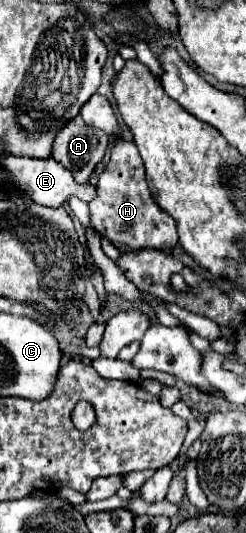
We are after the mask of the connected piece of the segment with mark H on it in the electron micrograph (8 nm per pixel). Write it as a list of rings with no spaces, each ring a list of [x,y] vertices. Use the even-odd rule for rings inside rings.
[[[120,140],[112,148],[110,164],[104,170],[104,174],[98,178],[96,190],[98,190],[96,198],[88,204],[92,224],[98,232],[108,236],[120,252],[140,250],[140,248],[156,248],[156,250],[172,252],[172,248],[178,244],[174,218],[164,210],[160,210],[160,206],[154,202],[146,186],[144,166],[136,150],[136,144]]]

